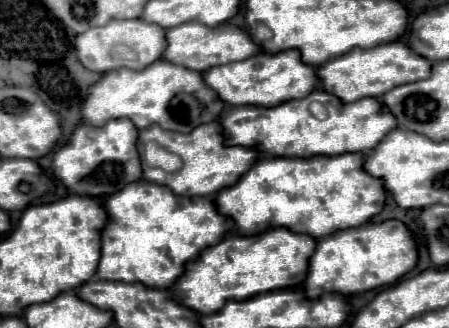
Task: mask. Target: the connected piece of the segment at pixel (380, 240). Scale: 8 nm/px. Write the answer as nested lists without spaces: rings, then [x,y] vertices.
[[[386,220],[382,224],[364,224],[336,232],[316,242],[314,256],[310,256],[310,276],[306,276],[302,290],[310,300],[320,298],[324,292],[336,292],[342,296],[362,294],[396,282],[400,276],[408,274],[416,262],[416,244],[402,222]]]

